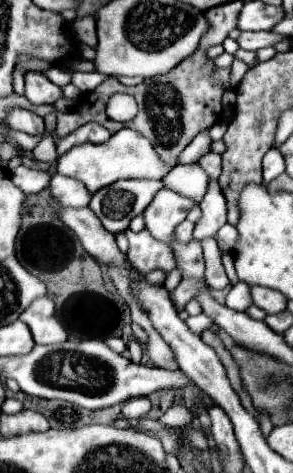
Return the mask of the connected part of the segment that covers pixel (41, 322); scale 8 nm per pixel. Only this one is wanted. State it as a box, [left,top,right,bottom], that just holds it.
[19,296,67,344]

